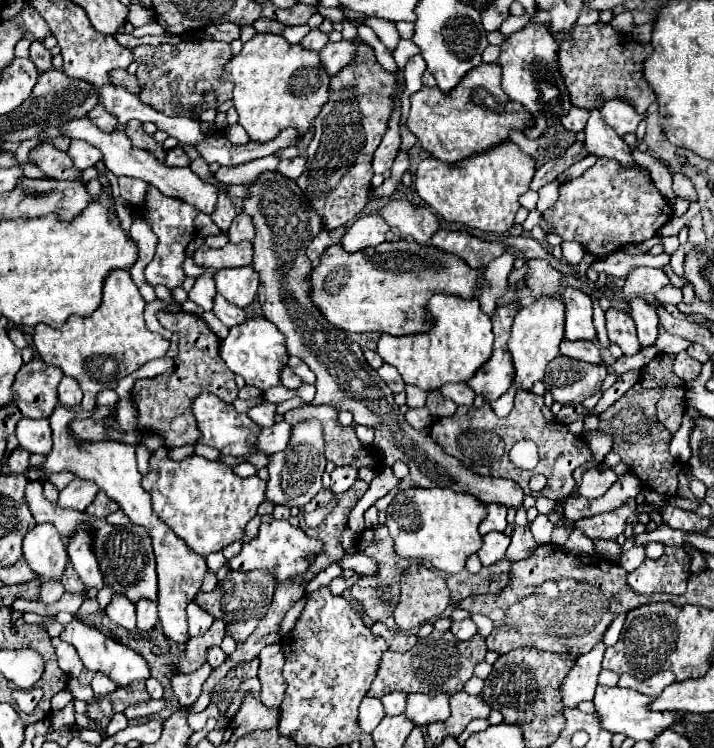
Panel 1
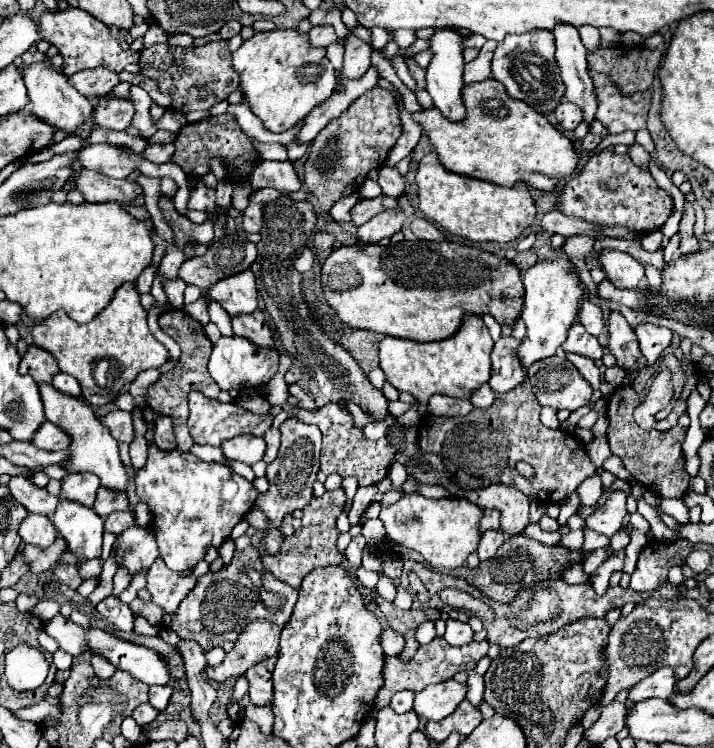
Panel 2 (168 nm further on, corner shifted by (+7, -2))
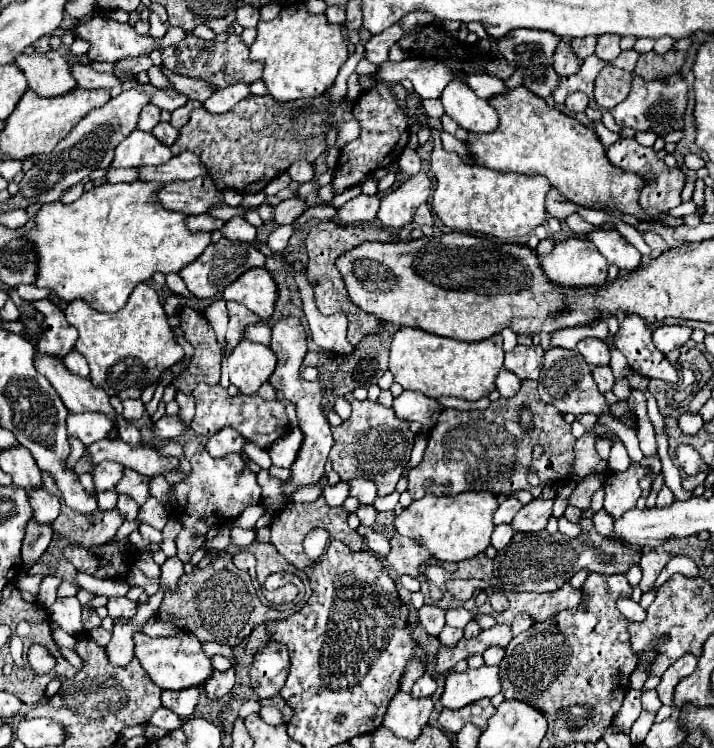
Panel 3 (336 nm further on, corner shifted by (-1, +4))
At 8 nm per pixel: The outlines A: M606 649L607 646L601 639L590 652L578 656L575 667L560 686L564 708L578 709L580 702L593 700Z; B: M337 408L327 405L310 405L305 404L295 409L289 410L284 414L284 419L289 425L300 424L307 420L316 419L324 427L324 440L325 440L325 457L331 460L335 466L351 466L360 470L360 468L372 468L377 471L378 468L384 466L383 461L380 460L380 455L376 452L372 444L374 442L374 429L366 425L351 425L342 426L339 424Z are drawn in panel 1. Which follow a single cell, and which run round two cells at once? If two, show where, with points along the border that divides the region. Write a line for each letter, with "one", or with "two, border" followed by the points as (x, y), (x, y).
A: one
B: two, border (355, 425), (356, 437), (363, 444), (371, 446)

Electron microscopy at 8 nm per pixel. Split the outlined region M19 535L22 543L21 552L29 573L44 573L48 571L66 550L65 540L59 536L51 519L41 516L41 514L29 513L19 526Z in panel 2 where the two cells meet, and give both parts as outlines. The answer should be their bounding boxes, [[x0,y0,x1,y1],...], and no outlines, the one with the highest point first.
[[19,514,57,550],[21,534,65,573]]

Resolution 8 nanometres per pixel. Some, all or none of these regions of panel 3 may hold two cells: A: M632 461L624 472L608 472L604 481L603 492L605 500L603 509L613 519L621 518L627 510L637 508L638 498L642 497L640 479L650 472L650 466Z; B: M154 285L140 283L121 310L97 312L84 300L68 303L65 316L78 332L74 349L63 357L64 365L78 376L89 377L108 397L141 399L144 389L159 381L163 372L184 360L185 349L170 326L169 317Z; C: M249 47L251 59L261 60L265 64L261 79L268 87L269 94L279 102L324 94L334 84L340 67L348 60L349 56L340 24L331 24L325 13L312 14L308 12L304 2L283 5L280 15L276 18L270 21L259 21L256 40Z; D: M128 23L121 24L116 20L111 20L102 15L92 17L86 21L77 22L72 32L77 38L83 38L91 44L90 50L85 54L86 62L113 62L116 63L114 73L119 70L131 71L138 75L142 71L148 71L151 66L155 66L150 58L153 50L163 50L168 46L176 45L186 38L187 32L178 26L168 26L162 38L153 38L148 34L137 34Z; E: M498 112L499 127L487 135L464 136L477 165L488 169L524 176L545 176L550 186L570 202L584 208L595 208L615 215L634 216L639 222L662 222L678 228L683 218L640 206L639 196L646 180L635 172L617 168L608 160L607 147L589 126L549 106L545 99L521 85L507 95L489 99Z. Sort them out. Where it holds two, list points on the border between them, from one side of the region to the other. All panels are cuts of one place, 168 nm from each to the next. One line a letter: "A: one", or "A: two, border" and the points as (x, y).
A: one
B: two, border (74, 349), (87, 362), (89, 376)
C: one
D: two, border (148, 55), (126, 56), (116, 63)
E: one

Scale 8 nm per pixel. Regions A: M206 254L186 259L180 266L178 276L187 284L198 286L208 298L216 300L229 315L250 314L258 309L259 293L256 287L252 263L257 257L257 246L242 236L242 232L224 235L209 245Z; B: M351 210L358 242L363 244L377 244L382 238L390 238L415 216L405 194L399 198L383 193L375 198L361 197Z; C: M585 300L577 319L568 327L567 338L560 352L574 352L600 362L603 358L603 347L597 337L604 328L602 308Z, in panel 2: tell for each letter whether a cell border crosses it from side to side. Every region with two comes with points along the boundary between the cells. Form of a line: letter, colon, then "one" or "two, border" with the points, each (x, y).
A: two, border (250, 269), (246, 268), (227, 275), (213, 283), (205, 291)
B: two, border (397, 198), (398, 206), (395, 210), (386, 209), (357, 227)
C: two, border (577, 318), (577, 321), (588, 332), (597, 336)

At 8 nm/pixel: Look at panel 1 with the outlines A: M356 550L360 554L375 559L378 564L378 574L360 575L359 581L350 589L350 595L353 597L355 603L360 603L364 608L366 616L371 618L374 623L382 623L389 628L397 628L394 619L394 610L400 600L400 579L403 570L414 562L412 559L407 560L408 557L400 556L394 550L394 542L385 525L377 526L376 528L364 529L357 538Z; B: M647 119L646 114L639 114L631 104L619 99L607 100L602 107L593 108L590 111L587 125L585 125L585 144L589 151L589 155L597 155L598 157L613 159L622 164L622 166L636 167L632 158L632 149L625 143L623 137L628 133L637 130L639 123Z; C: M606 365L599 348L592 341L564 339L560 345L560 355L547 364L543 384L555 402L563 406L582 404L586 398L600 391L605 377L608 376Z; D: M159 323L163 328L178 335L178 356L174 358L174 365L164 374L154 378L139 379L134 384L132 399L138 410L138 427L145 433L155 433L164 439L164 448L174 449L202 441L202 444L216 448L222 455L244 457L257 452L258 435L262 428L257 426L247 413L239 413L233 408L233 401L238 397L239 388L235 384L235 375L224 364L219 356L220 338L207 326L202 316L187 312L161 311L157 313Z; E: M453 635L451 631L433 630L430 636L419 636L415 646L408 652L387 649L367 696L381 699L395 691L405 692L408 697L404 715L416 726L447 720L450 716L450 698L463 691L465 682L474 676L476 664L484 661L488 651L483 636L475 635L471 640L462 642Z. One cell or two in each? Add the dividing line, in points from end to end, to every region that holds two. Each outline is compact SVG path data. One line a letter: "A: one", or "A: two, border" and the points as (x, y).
A: one
B: two, border (600, 107), (599, 111), (603, 119), (622, 137)
C: two, border (560, 355), (566, 355), (589, 363), (603, 363), (605, 365)
D: two, border (232, 403), (220, 399), (210, 391), (201, 392), (192, 401), (191, 410), (200, 440)
E: two, border (407, 694), (412, 692), (429, 694), (444, 692), (451, 695)

